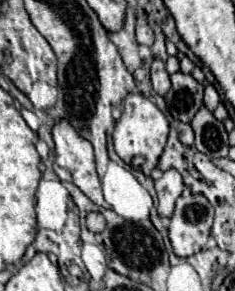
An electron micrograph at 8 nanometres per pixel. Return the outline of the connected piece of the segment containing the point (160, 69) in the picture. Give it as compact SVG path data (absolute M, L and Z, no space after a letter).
M154 59L152 61L152 67L150 67L150 81L152 81L152 87L158 95L166 95L168 89L170 89L170 77L168 77L168 71L166 71L166 65L162 59Z

